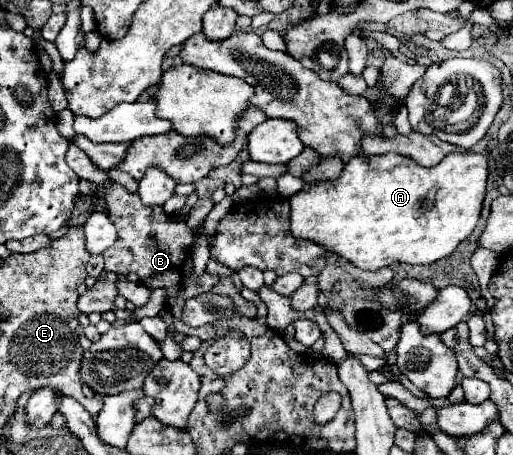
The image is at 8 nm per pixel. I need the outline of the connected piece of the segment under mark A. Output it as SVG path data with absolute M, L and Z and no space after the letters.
M397 153L353 157L337 179L315 181L309 189L291 195L291 233L309 239L327 251L337 253L359 269L375 271L391 263L427 265L455 251L455 247L471 235L477 225L487 185L487 159L479 153L449 153L435 167L419 167L415 161Z

